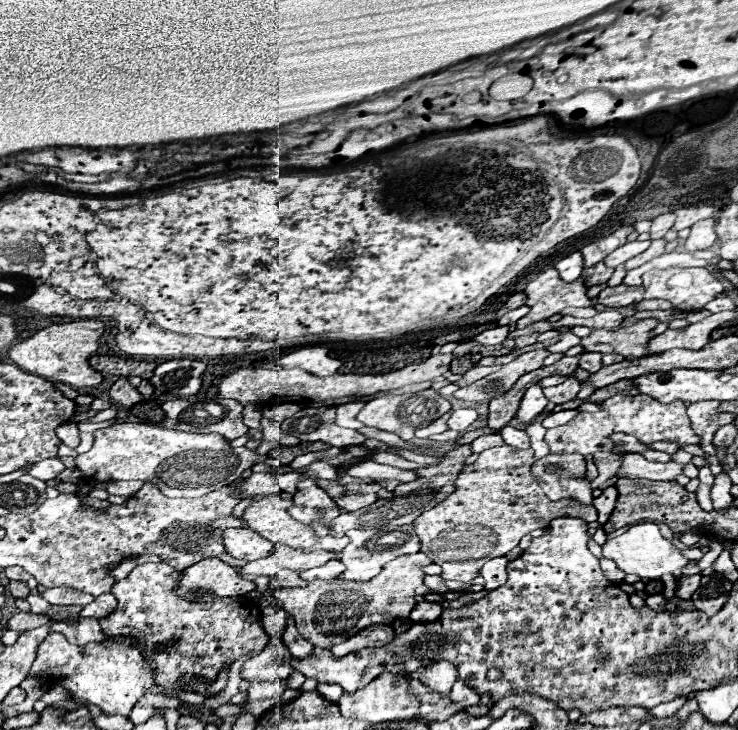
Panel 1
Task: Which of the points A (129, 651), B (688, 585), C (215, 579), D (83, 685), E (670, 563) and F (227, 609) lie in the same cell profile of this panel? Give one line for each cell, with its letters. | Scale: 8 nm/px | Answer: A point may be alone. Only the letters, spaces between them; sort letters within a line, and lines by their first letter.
A D
B
C
E
F

